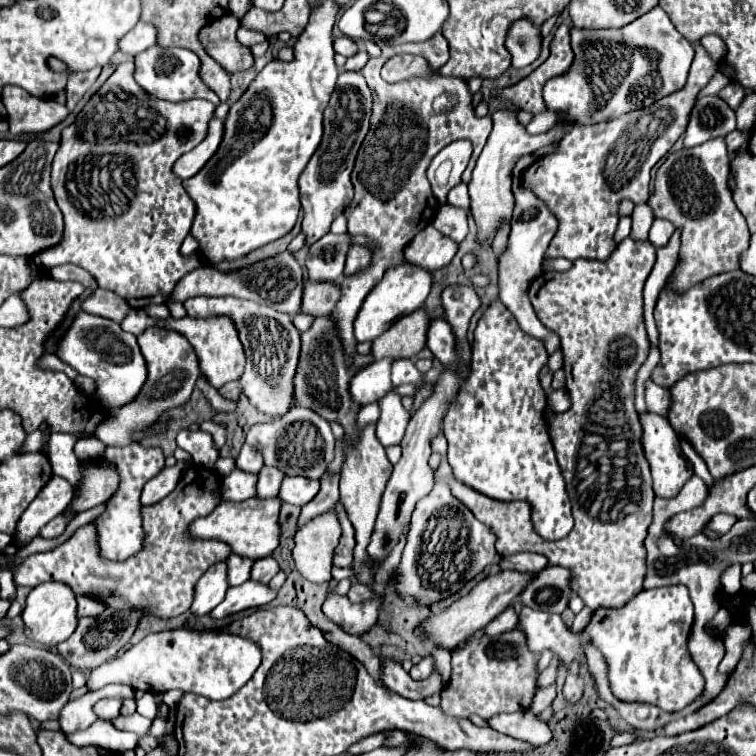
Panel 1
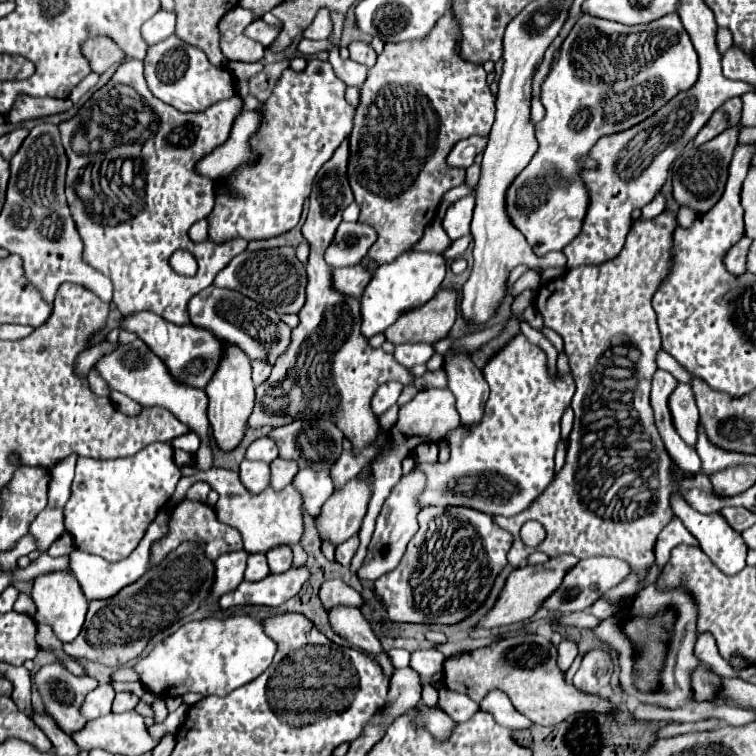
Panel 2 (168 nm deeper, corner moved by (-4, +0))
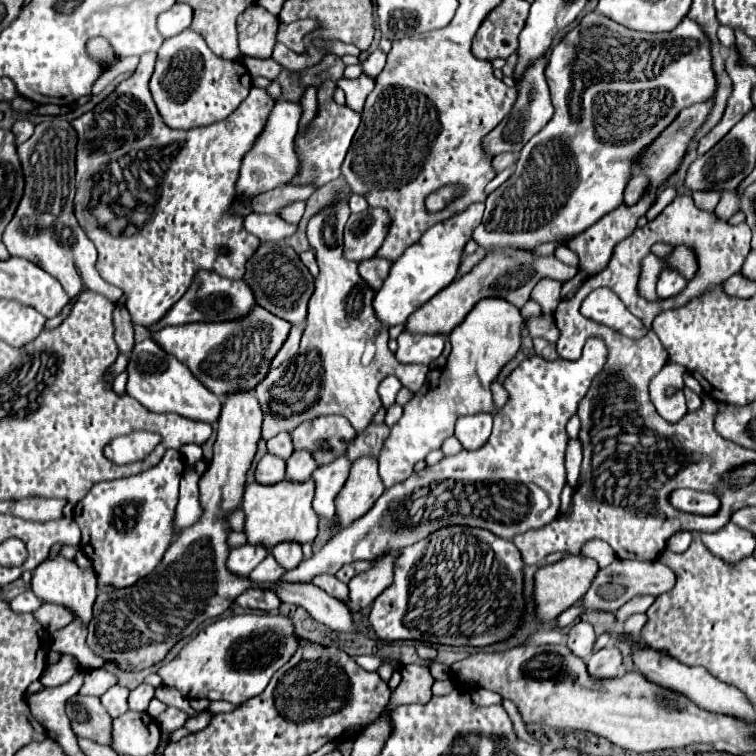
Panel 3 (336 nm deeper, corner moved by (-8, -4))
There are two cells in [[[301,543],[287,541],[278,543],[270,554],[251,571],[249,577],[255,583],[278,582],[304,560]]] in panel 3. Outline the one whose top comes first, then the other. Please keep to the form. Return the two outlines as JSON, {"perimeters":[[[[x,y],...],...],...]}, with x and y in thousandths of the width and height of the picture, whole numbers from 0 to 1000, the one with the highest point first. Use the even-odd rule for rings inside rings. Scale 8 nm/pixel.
{"perimeters":[[[[389,716],[368,718],[364,725],[358,726],[357,731],[366,745],[382,757],[388,757],[390,750],[402,741],[398,718]]],[[[358,731],[332,755],[329,763],[337,771],[368,770],[381,761],[382,755],[366,745]]]]}

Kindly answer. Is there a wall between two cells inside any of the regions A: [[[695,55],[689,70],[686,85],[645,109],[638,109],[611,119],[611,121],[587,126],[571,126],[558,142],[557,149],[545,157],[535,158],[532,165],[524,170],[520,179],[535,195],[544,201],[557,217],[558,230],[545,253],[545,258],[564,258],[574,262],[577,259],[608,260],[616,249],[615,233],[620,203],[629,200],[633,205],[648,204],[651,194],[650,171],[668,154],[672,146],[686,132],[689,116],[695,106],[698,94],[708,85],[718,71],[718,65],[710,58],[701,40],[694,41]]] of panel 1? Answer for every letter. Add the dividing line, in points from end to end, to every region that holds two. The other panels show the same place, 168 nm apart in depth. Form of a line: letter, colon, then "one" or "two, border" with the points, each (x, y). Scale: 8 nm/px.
A: one

